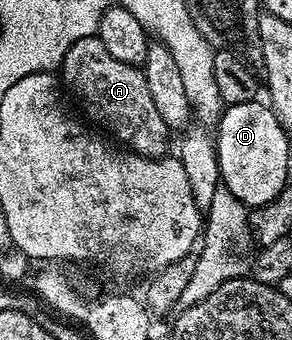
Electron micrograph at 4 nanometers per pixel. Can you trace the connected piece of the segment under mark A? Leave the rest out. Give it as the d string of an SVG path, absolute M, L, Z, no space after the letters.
M98 35L86 36L69 46L61 65L61 80L66 91L75 95L84 114L93 123L100 124L108 132L108 137L116 136L120 140L116 141L124 149L147 156L150 160L168 155L169 129L165 126L165 118L161 118L157 105L153 103L149 86L145 86L142 67L113 58Z

